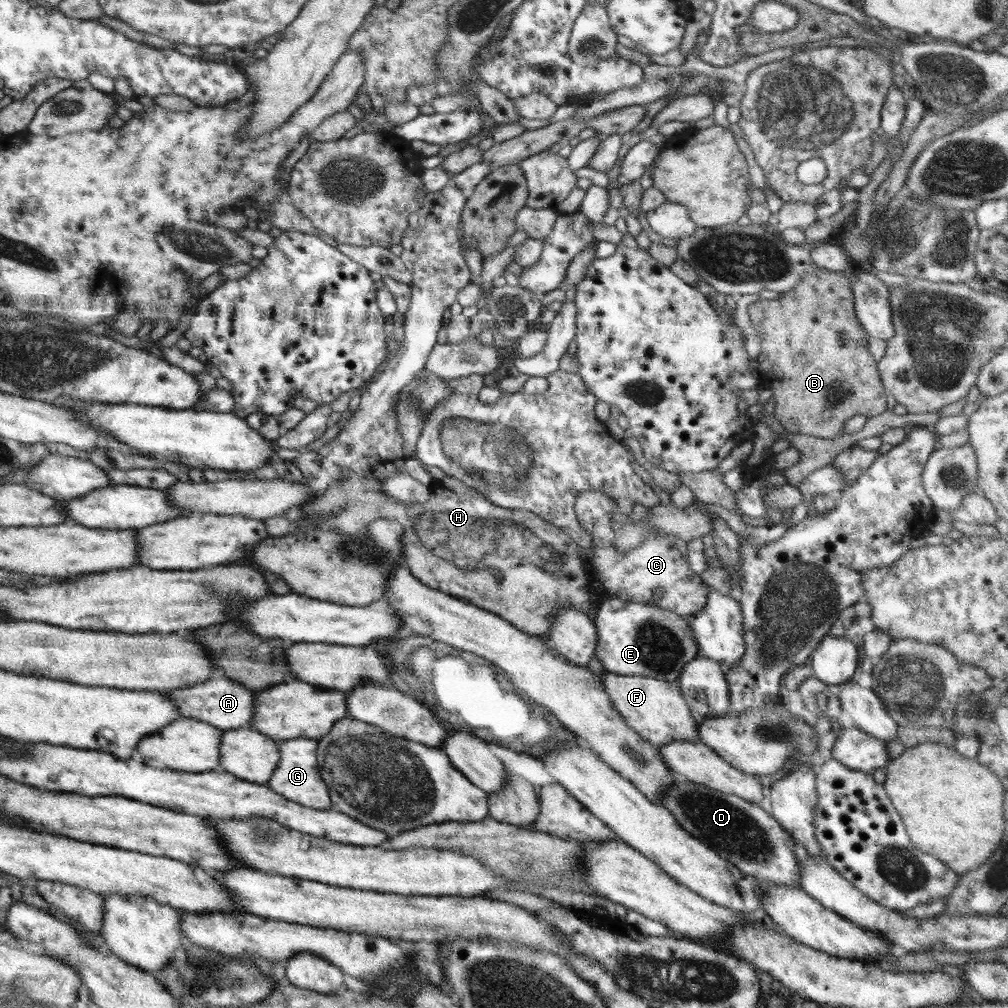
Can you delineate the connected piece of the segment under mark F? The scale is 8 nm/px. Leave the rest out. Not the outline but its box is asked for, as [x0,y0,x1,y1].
[599,670,700,748]

